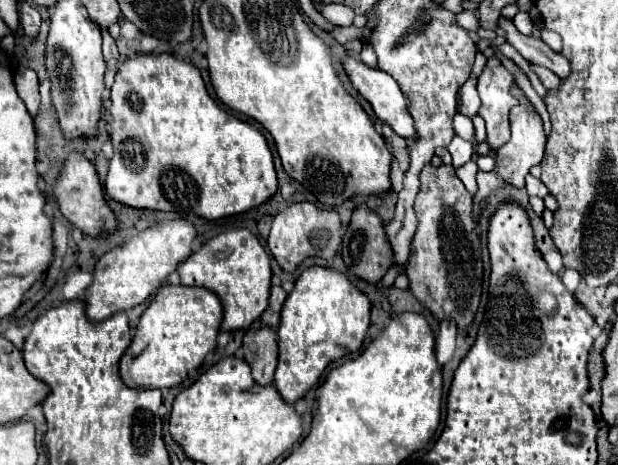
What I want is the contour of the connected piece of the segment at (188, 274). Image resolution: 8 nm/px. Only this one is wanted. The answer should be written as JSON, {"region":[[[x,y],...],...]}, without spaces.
{"region":[[[231,229],[207,241],[197,253],[187,257],[177,273],[181,285],[211,289],[223,305],[221,331],[247,329],[267,309],[271,289],[271,259],[249,229]]]}

